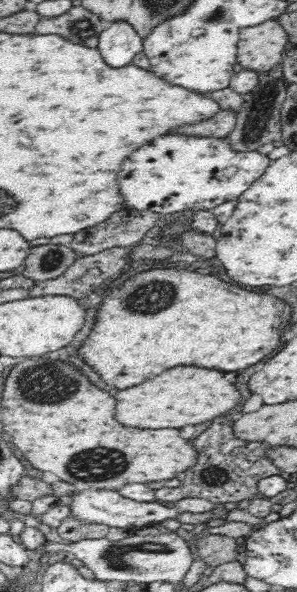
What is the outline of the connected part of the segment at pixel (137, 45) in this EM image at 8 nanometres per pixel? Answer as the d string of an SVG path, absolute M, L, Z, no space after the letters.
M113 22L99 36L99 52L107 66L131 66L133 58L143 51L143 40L131 24Z

